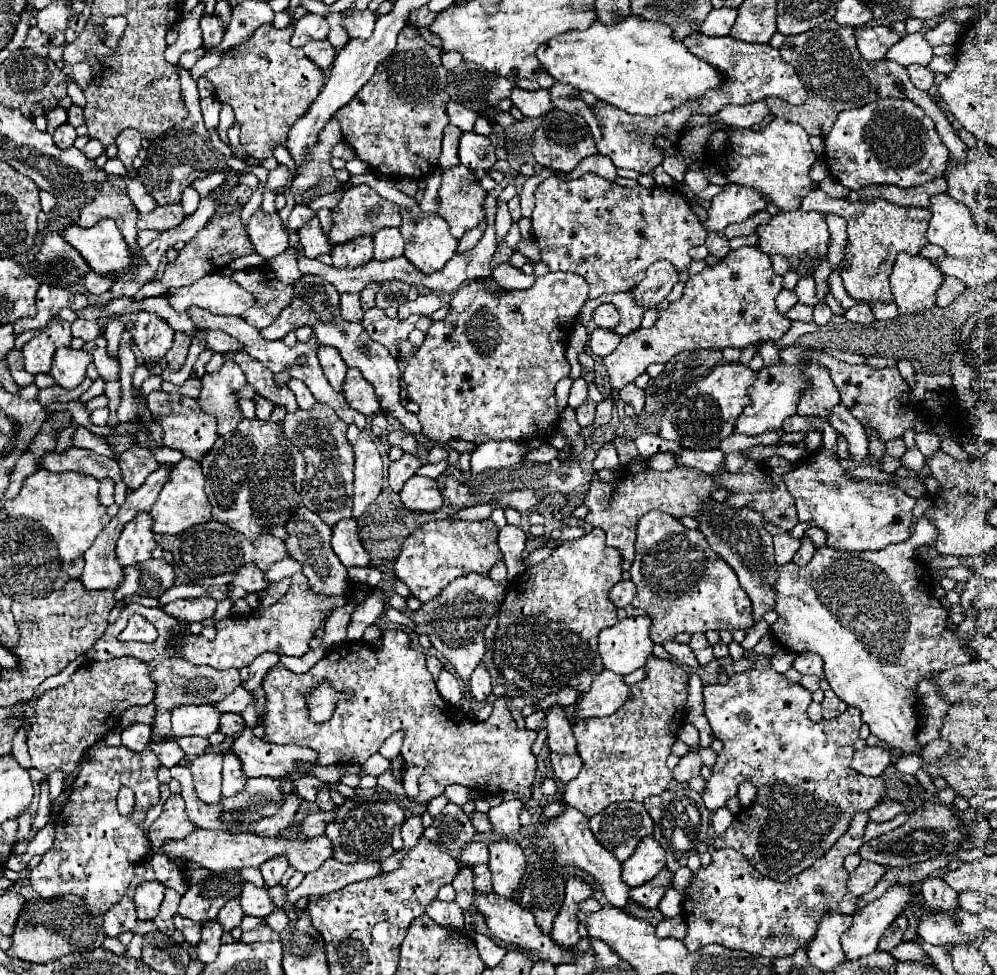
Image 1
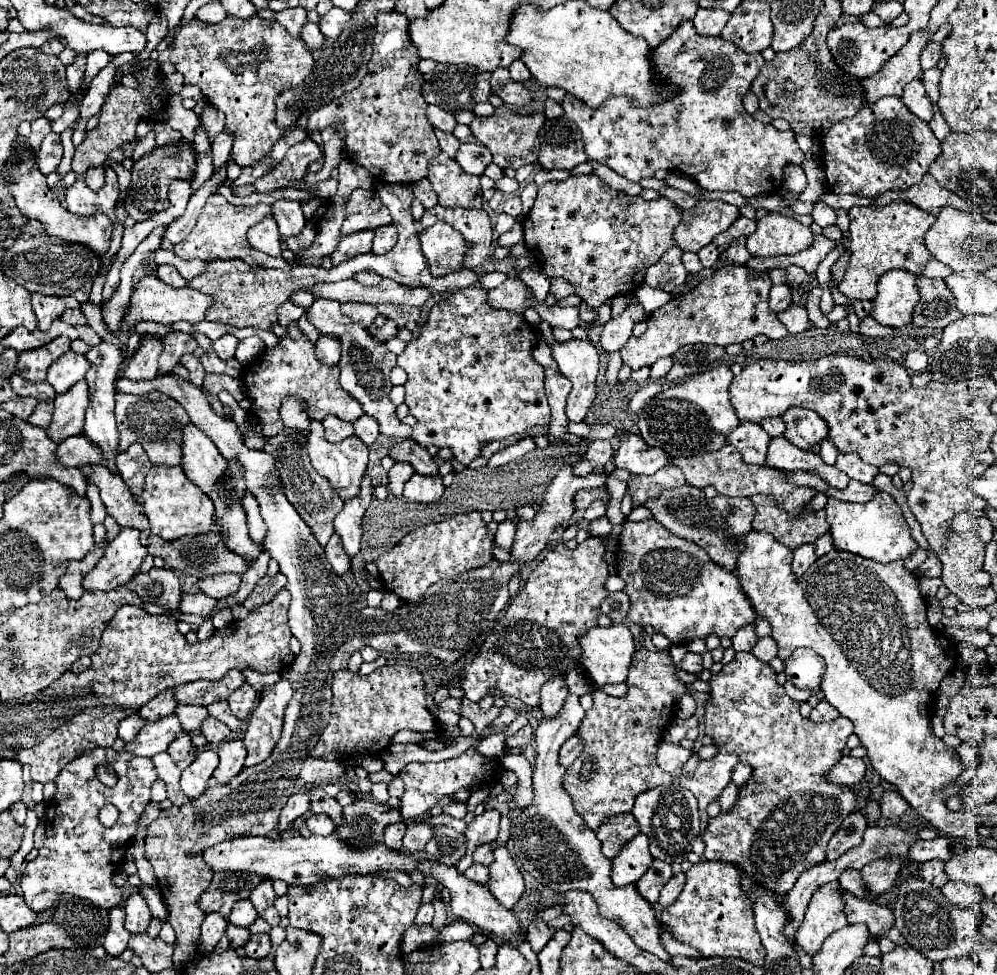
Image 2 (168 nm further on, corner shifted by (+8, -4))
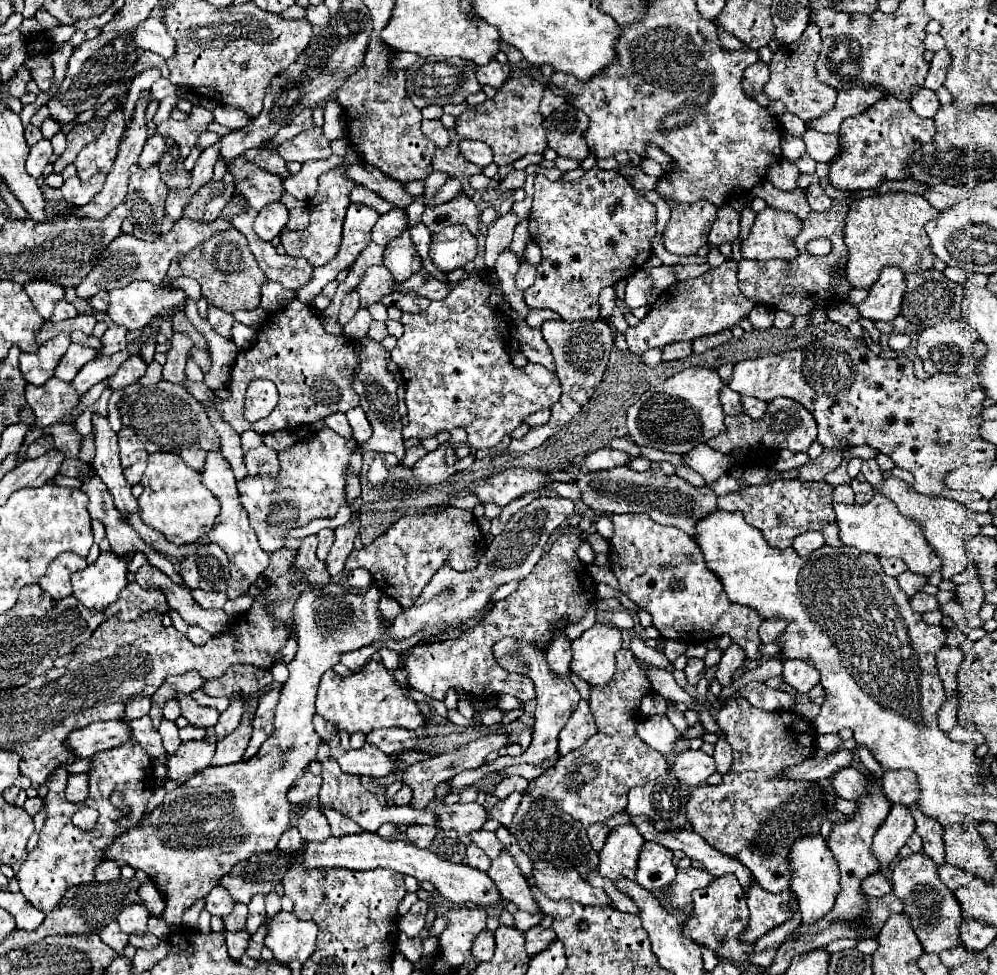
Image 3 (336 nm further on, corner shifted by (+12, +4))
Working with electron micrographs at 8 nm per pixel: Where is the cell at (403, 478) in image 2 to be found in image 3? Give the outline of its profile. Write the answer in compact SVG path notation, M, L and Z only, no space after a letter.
M411 447L411 449L407 449L407 453L405 453L405 459L401 461L401 465L403 467L413 467L421 457L425 455L425 451L423 451L423 447Z

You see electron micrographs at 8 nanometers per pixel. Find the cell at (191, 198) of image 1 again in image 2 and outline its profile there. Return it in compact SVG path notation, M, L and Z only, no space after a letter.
M195 153L195 173L193 173L193 191L203 185L213 175L213 155L207 153Z

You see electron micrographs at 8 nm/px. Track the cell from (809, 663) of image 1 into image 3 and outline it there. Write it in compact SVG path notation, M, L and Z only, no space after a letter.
M787 659L783 663L783 679L789 683L797 693L809 693L813 685L819 683L819 671L803 659Z

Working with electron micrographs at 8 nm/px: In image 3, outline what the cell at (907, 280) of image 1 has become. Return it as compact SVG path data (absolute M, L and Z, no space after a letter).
M885 267L877 283L869 289L867 299L857 305L859 315L871 321L893 321L901 313L903 293L905 273L899 267Z

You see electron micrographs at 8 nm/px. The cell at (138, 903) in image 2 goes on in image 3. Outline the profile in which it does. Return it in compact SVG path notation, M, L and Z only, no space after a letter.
M143 903L127 905L119 913L119 917L117 917L121 931L127 933L127 935L131 935L131 933L137 933L137 935L145 933L147 931L147 919L149 919L149 913L147 913L147 909L145 909Z

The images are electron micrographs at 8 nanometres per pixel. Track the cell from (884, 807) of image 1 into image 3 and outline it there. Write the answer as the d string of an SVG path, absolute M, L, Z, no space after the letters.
M885 771L883 793L891 803L913 805L917 801L917 783L911 771Z

